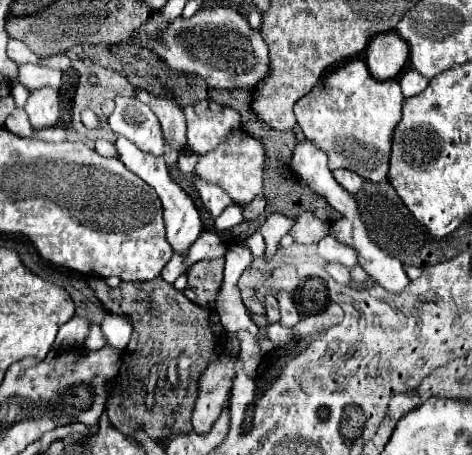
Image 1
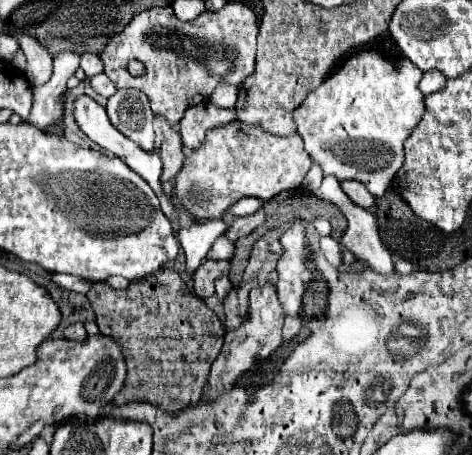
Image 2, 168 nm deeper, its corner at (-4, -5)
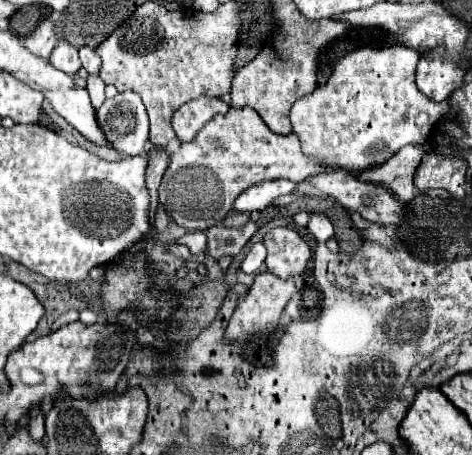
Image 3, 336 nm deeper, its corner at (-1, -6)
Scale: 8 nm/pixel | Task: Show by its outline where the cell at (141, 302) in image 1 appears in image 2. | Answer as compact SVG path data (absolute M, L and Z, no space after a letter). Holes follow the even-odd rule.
M160 270L156 278L130 282L126 290L114 290L106 282L96 282L86 296L94 308L100 332L120 344L128 366L124 388L112 400L116 406L148 402L178 414L200 402L208 370L220 354L226 328L204 300L186 290L180 274Z

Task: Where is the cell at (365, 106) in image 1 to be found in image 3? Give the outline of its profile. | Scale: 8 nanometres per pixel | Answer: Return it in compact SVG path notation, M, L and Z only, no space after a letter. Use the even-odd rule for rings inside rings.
M385 47L385 49L355 49L349 55L345 55L333 69L331 77L325 85L317 87L311 95L299 99L291 107L291 125L293 133L299 135L305 155L313 159L323 159L323 163L329 163L333 167L343 167L349 171L361 171L365 167L375 167L383 163L385 159L393 157L403 145L415 145L425 143L429 133L433 131L433 123L437 123L443 115L449 113L449 99L435 103L431 99L425 99L421 91L417 91L415 79L415 67L417 67L419 55L413 49L407 47Z

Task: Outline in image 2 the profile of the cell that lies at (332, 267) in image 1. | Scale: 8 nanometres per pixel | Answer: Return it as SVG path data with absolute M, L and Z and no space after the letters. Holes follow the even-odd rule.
M322 238L320 240L320 248L322 248L322 252L324 252L324 256L326 256L326 260L334 266L334 268L340 268L342 266L342 250L340 250L340 246L338 246L338 242L334 240L334 238Z

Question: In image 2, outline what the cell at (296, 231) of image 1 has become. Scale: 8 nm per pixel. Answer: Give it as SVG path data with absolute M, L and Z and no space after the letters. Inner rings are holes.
M304 220L294 222L294 226L280 238L284 254L278 262L278 300L284 314L298 316L302 306L302 294L306 290L302 282L304 272L304 248L306 248L306 224Z

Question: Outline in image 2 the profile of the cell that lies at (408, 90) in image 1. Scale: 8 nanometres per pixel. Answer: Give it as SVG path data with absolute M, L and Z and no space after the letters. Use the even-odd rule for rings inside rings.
M430 70L430 72L424 72L424 76L422 76L418 88L420 88L420 92L422 92L424 96L428 96L428 94L432 94L432 92L444 88L444 82L446 82L446 78L444 78L440 72Z

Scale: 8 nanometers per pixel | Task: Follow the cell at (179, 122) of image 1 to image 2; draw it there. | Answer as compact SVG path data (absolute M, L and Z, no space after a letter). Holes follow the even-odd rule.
M154 116L154 130L156 130L156 152L160 154L164 162L164 172L162 172L162 182L168 182L178 174L178 170L184 164L184 146L180 132L172 128L162 116Z

